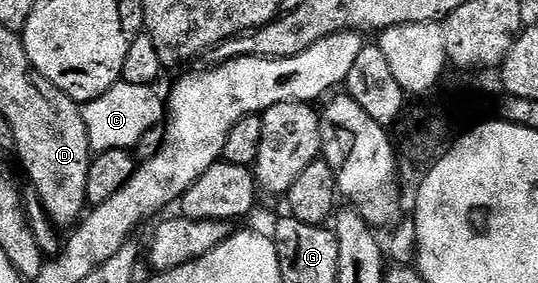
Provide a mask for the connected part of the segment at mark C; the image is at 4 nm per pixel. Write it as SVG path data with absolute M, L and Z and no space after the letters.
M123 81L115 83L102 97L83 104L84 124L90 137L93 152L127 151L135 148L142 141L142 136L150 133L150 129L161 126L166 119L168 91L163 86L132 85Z

